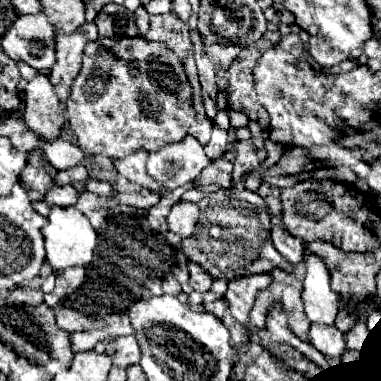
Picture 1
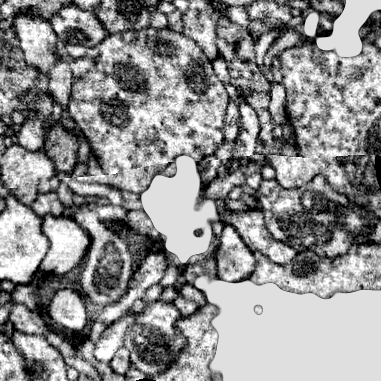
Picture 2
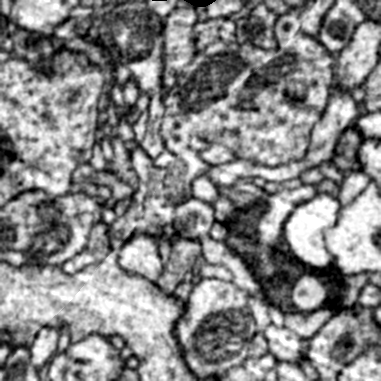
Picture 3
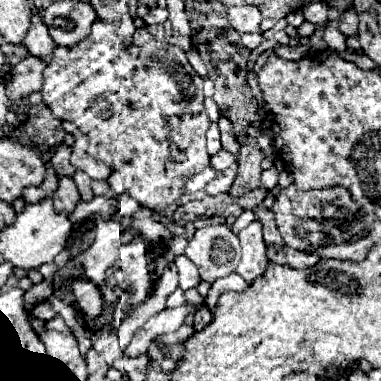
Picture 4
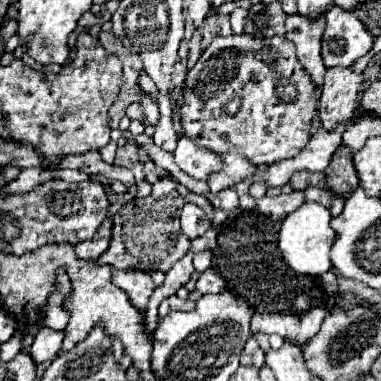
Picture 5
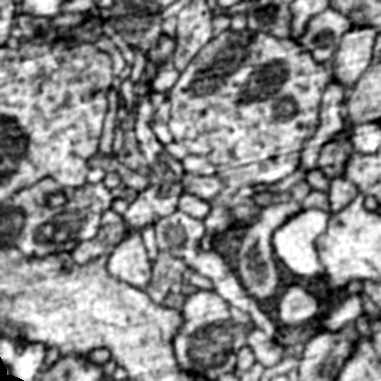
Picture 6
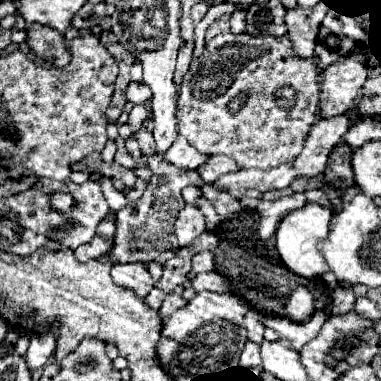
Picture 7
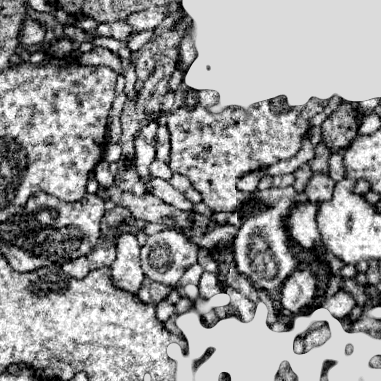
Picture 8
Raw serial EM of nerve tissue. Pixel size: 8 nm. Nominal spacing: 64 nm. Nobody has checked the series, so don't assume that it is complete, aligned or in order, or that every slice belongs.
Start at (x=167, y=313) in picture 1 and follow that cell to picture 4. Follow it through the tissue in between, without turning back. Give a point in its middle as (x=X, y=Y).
(x=167, y=351)

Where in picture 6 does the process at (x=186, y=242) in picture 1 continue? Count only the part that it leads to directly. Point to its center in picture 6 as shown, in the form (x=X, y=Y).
(x=161, y=198)

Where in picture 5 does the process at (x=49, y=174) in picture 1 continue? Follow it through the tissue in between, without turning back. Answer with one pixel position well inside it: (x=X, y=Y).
(x=342, y=178)

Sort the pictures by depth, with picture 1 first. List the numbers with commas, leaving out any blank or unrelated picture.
1, 5, 7, 3, 6, 2, 8, 4

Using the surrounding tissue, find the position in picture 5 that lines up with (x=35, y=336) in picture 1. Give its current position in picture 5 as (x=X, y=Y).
(x=345, y=336)

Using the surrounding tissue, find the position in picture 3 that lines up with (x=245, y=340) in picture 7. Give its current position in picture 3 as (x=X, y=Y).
(x=255, y=329)

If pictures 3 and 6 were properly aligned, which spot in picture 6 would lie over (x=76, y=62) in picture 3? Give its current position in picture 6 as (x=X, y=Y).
(x=86, y=51)

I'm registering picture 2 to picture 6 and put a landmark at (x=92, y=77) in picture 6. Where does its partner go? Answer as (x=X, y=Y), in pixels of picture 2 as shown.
(x=304, y=76)

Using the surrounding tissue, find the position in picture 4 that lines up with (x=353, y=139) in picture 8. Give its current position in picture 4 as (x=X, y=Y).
(x=30, y=145)

